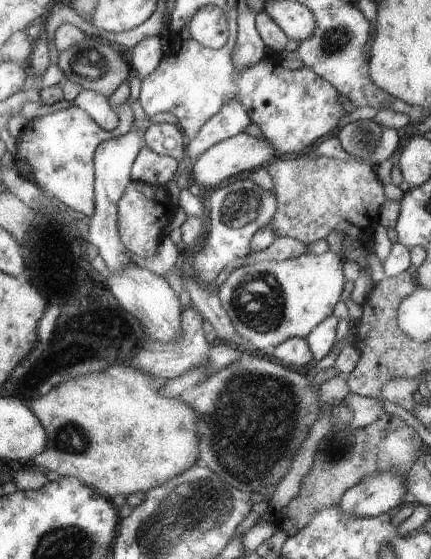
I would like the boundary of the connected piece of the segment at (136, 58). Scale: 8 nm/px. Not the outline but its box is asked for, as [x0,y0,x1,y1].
[129,35,163,81]

